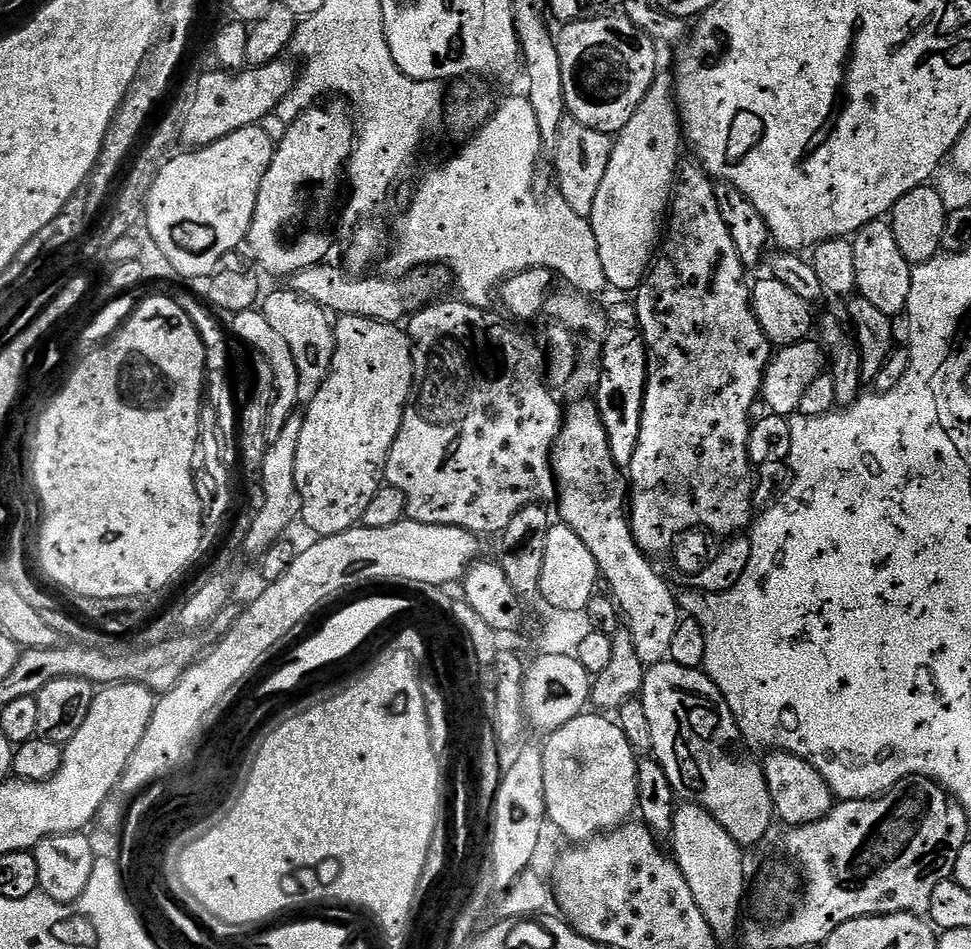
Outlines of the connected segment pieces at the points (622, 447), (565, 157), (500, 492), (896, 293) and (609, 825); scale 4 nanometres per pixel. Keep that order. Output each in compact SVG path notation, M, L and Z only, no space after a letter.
M613 325L602 343L601 362L602 372L598 387L594 391L594 400L607 432L611 456L621 470L626 470L631 467L641 433L641 414L648 376L647 348L639 329Z
M566 118L560 127L558 142L554 149L556 155L556 184L558 194L574 210L574 214L588 218L594 210L594 197L598 194L598 186L602 186L602 178L606 174L606 166L610 166L613 137L607 132L590 130L590 126L582 126L582 122Z
M459 298L448 300L445 304L440 303L433 302L419 309L406 324L408 339L412 342L412 393L408 395L408 405L404 408L398 438L394 438L394 446L390 446L384 478L387 483L402 490L402 494L406 494L407 519L416 520L420 524L454 526L481 537L495 537L504 533L506 526L510 526L510 518L514 518L518 510L531 504L543 505L548 502L544 500L550 499L551 496L553 499L557 495L556 478L552 475L552 447L560 439L565 409L562 404L560 408L559 402L556 401L557 393L542 379L542 352L539 347L536 349L522 333L515 332L508 324L503 324L495 316L495 311L475 308Z
M881 218L862 226L862 230L851 237L854 246L854 274L856 292L866 298L866 302L878 306L878 310L889 314L903 313L910 298L910 278L913 265L898 250L894 230L887 219Z
M582 714L543 741L544 749L544 801L548 811L547 819L565 836L568 842L587 842L595 836L612 832L621 824L633 819L640 802L638 790L638 757L636 751L626 742L626 734L615 719L604 714Z

